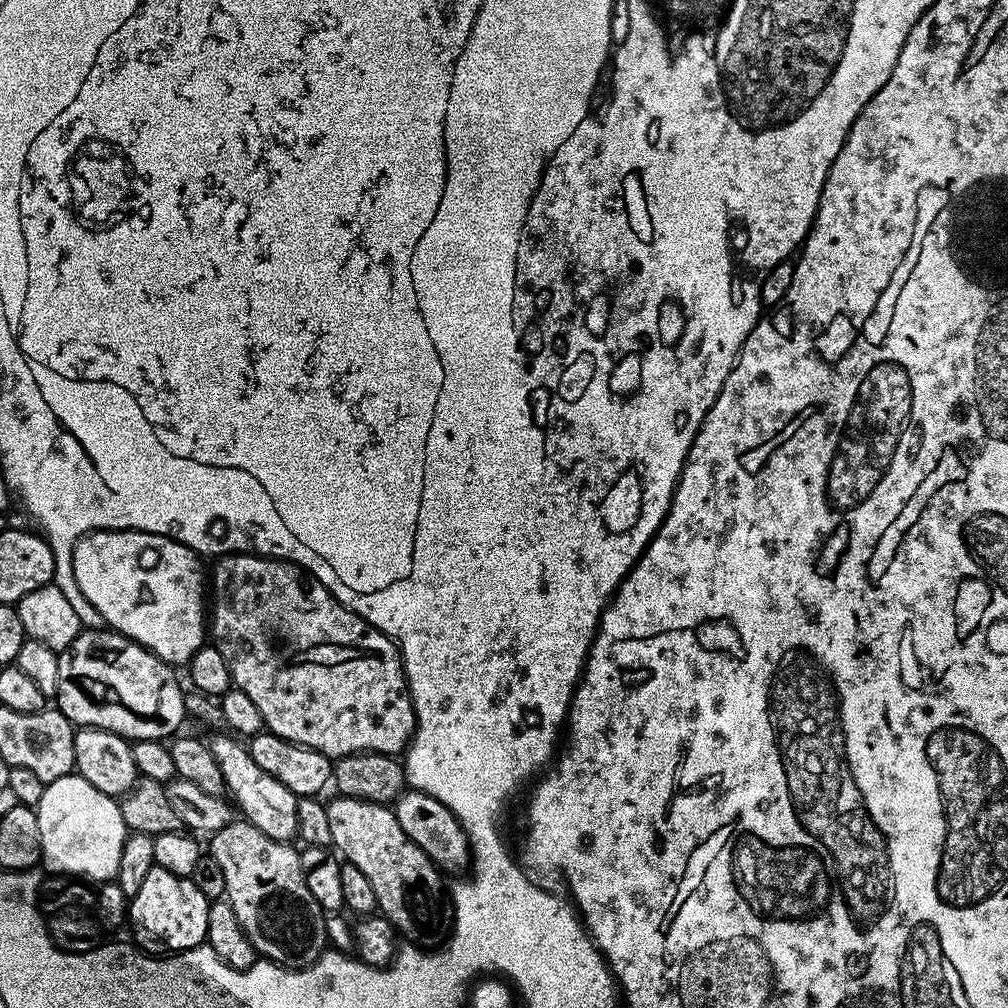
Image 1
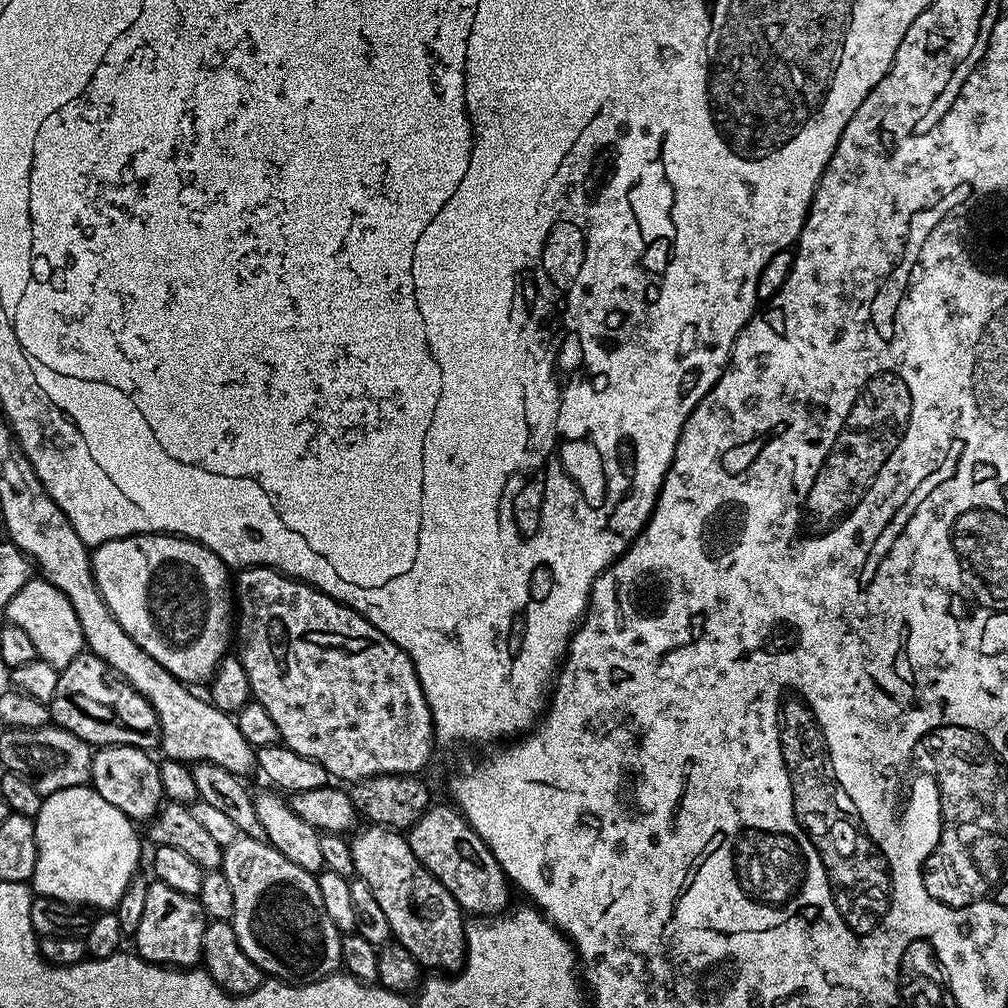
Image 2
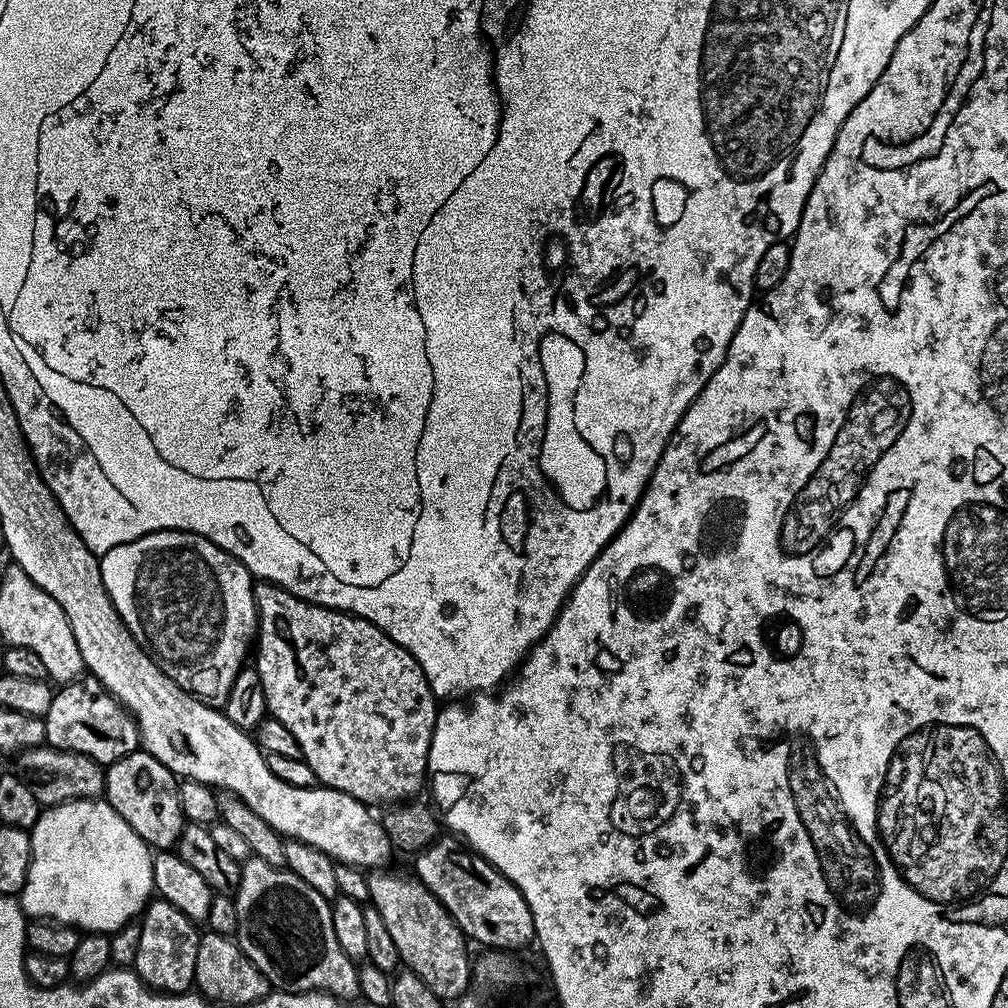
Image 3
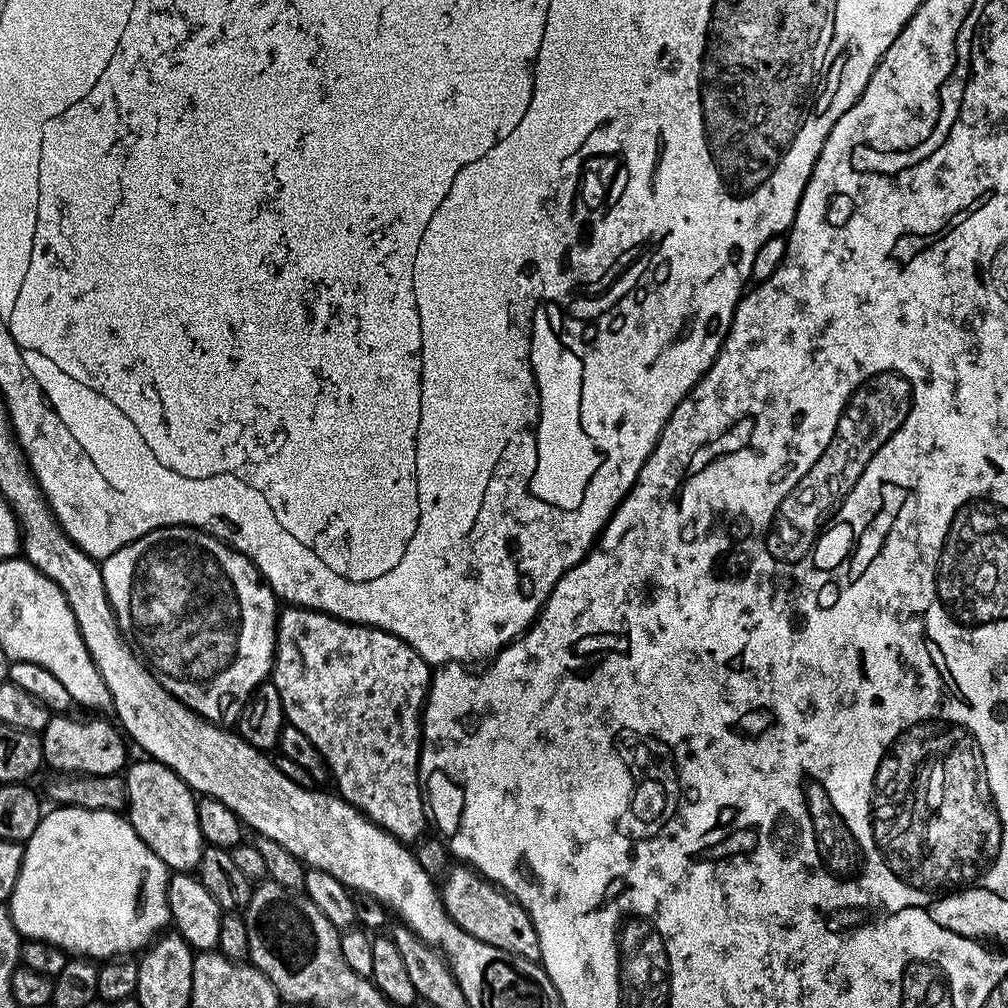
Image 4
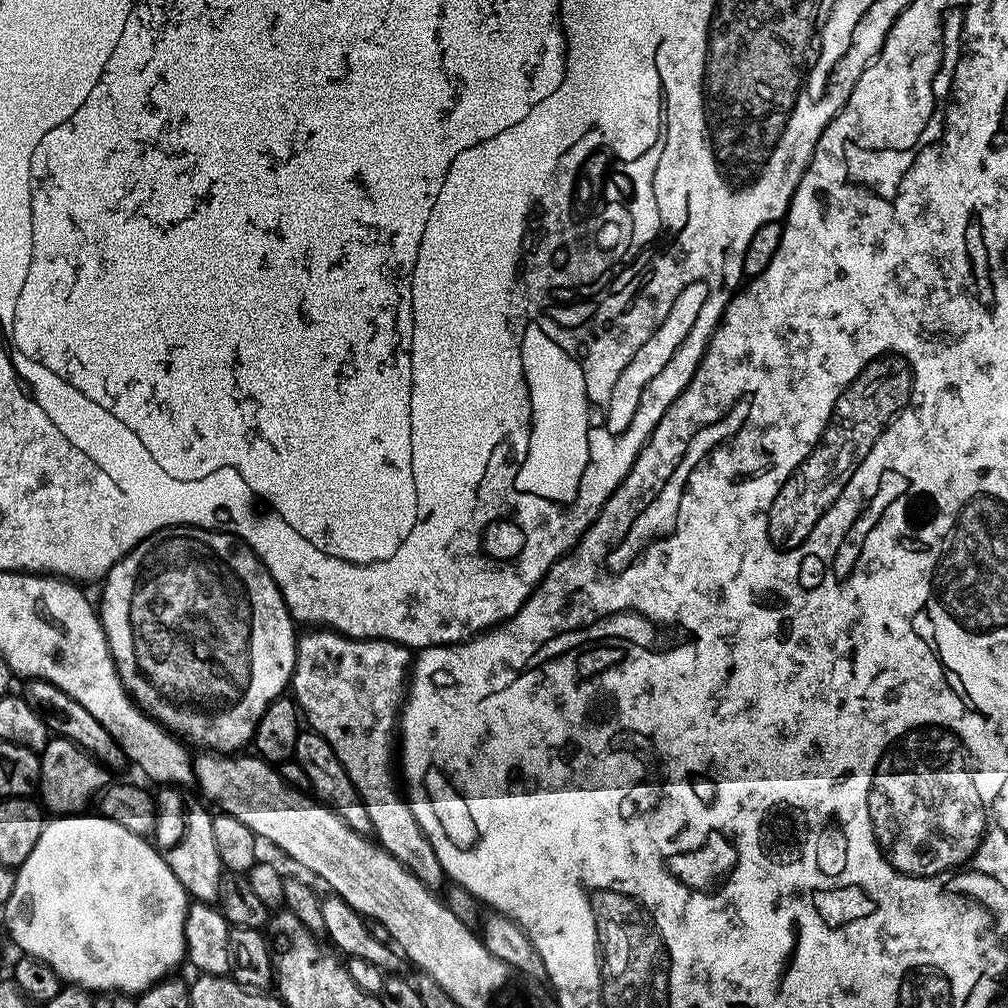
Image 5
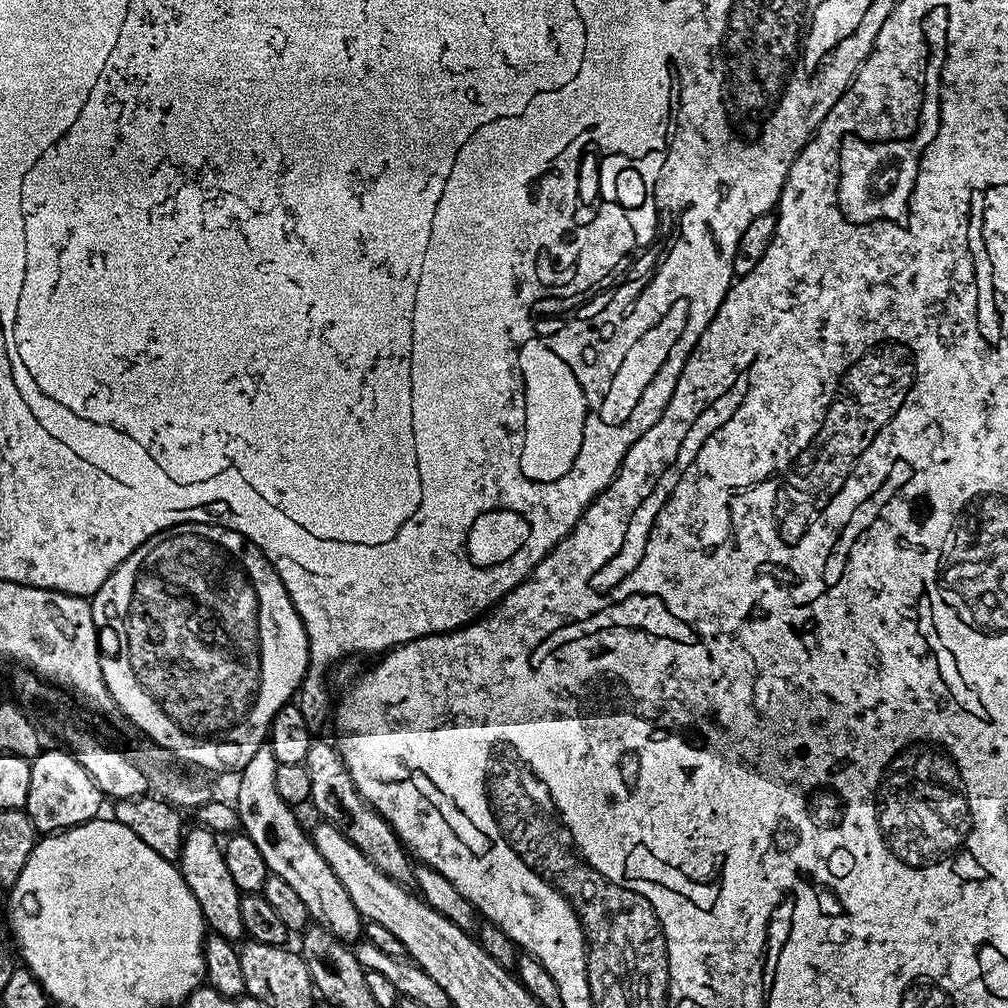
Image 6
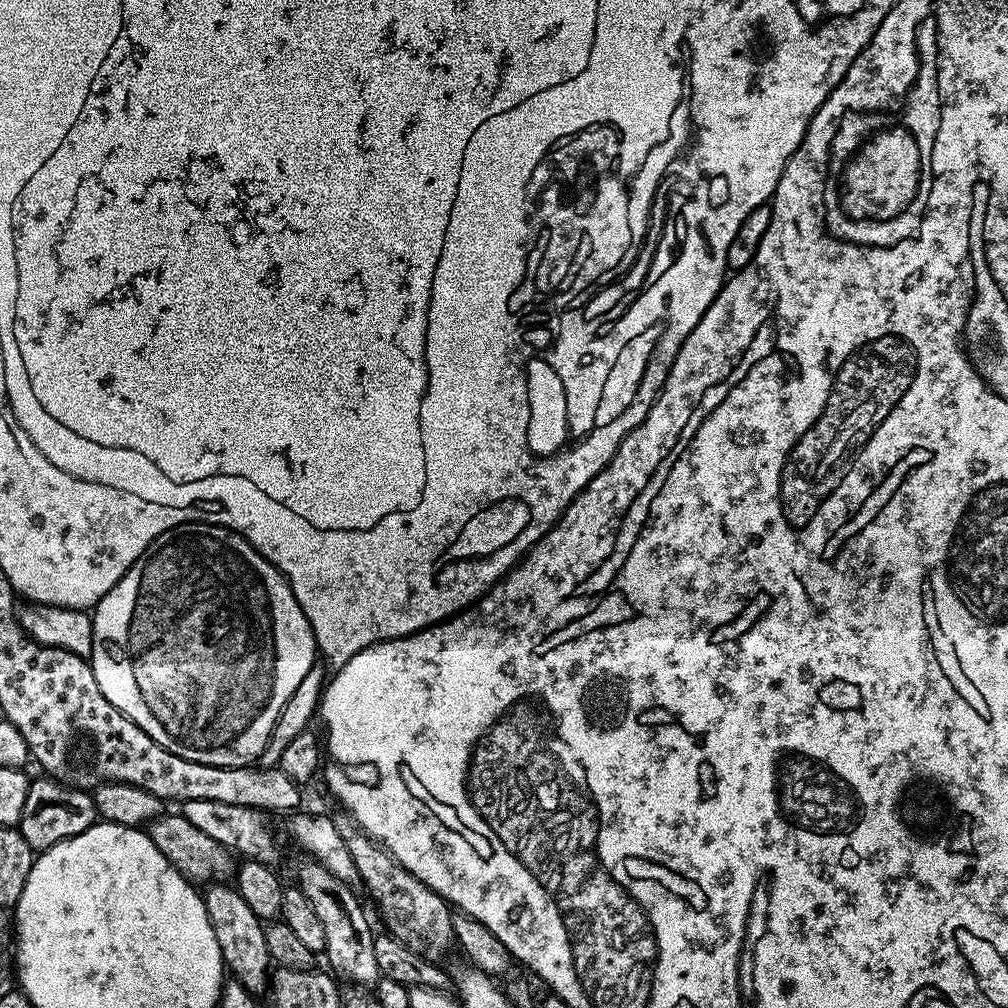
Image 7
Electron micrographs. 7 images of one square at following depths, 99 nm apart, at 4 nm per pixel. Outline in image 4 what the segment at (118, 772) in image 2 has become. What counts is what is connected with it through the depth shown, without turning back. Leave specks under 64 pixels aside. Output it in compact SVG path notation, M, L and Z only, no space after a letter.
M151 758L129 763L124 781L128 787L126 819L146 846L173 873L199 869L206 841L198 824L197 797L174 770Z

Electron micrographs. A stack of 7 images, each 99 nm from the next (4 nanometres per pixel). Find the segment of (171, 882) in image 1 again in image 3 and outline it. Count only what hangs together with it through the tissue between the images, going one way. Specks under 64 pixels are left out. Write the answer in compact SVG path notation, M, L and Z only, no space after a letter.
M153 898L138 920L138 954L134 971L143 984L154 992L179 994L189 991L196 983L196 963L198 962L198 942L201 933L196 932L197 921L186 918L178 906Z

